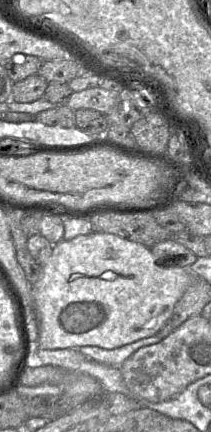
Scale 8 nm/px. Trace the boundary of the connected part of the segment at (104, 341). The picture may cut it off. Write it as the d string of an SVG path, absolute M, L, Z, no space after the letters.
M90 232L78 235L71 240L61 240L54 244L53 252L45 265L41 265L41 278L33 284L33 299L36 304L38 319L38 347L39 349L62 349L76 346L97 346L104 349L114 349L139 339L155 335L172 315L175 304L182 297L186 289L192 284L191 266L163 266L157 263L150 247L111 233Z

